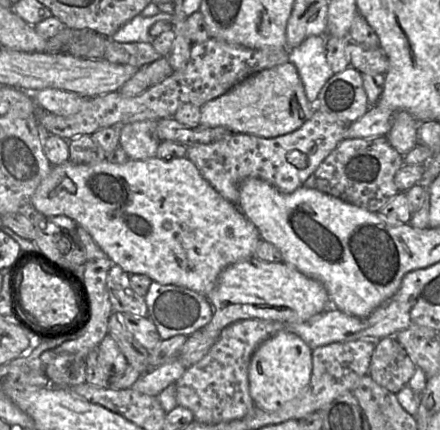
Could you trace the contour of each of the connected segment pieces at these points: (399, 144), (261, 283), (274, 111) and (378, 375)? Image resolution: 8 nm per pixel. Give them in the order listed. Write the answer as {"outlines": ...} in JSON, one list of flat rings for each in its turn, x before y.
{"outlines":[[[397,111,386,137,390,145,402,156,418,144,417,129,419,121,406,111]],[[255,256,224,269,206,297,213,306,214,314,201,330,216,340,227,326,241,320,301,323,330,307,328,292,321,282,285,262,265,262]],[[287,62,249,76,225,94,202,105,200,124,222,126,232,134,274,138,299,129,314,111,314,105,306,98,296,67]],[[384,337,375,343,369,375,378,385,397,394,408,384,415,369,416,365,394,337]]]}

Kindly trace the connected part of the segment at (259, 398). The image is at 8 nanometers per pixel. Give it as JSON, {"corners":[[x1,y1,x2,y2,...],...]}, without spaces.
{"corners":[[279,331,263,342,251,357,249,392,257,407,274,412,297,397,309,384,312,373,312,349,296,334]]}

